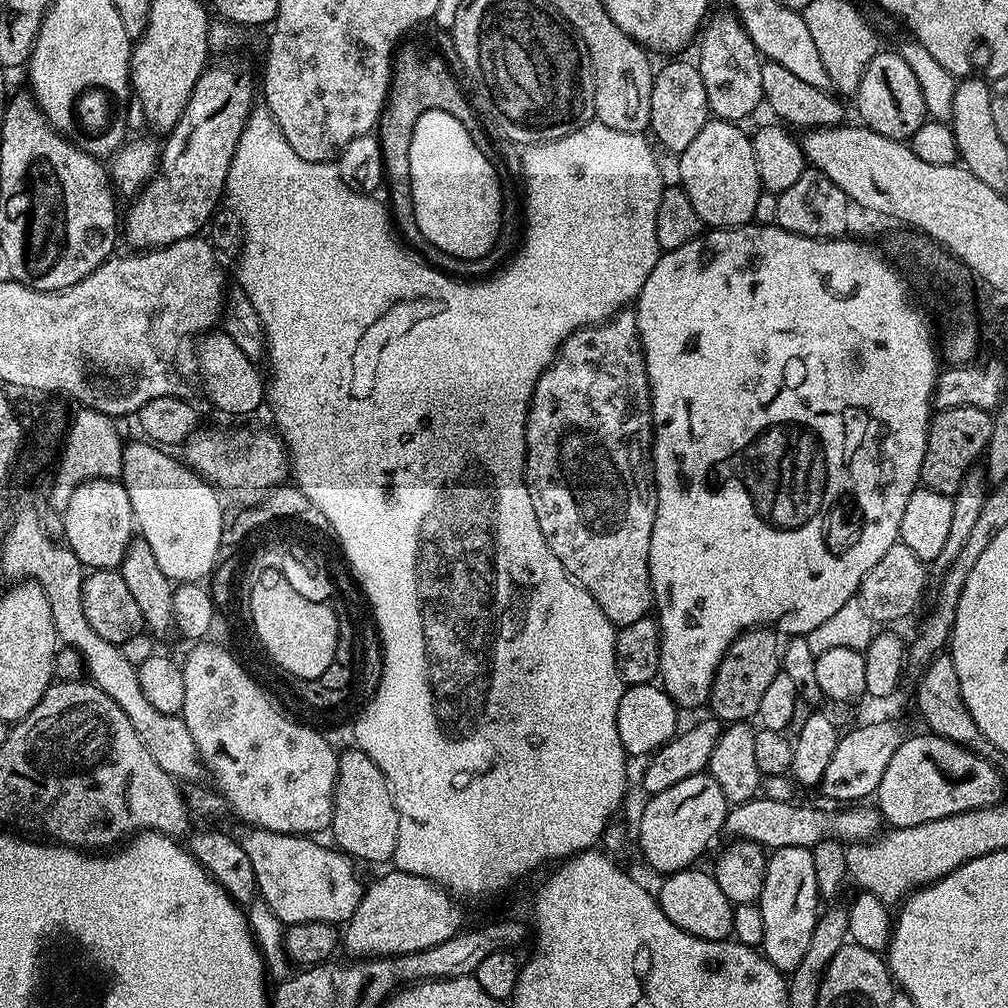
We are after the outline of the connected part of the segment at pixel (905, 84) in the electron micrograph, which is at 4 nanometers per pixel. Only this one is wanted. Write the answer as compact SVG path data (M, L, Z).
M896 50L877 51L876 56L866 66L865 73L862 74L861 84L855 92L854 101L856 101L857 110L860 111L859 119L864 127L886 138L911 141L914 130L918 130L918 126L922 126L926 119L920 112L924 103L918 78L914 78L914 70L906 66L906 62Z

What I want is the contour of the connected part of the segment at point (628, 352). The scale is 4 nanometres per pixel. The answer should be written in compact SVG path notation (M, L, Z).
M621 310L611 320L606 320L602 324L589 324L587 328L579 328L571 332L560 344L556 359L538 378L532 391L532 400L528 403L528 421L524 427L524 441L526 442L524 478L528 481L530 502L534 506L534 518L538 518L538 530L542 530L542 538L546 538L546 546L554 550L554 558L562 562L562 566L572 575L572 579L578 581L591 594L594 602L598 602L598 606L602 608L602 614L606 614L606 618L610 618L610 622L617 626L638 622L643 616L649 615L654 608L648 573L650 530L654 530L654 514L656 513L656 489L649 456L653 431L652 391L646 374L646 362L640 345L635 311Z

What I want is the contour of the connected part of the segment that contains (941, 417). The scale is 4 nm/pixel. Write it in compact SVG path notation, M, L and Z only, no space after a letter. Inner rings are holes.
M974 406L939 409L928 426L920 484L938 494L953 497L960 490L964 476L977 463L975 460L987 453L991 429L992 416L985 409Z

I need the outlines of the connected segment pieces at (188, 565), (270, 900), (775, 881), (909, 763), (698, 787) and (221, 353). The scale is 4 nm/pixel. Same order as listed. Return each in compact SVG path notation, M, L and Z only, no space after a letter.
M141 440L142 442L128 442L123 445L123 450L121 454L121 472L119 479L124 485L124 488L127 490L128 497L130 497L130 504L132 513L135 516L136 528L139 534L139 537L146 542L150 547L150 550L153 551L154 558L157 559L158 566L161 567L162 574L166 574L169 580L175 583L195 583L205 579L217 565L220 554L219 550L222 550L221 542L221 532L224 529L224 521L226 519L226 512L222 510L222 504L217 495L217 489L211 485L206 479L197 475L187 463L177 460L168 455L165 449L162 449L159 445L151 443L146 440Z
M251 826L241 827L238 839L242 850L250 858L250 866L254 866L254 878L258 896L266 902L284 926L298 922L326 922L337 926L343 925L358 906L364 896L365 885L360 884L356 872L352 869L353 861L345 853L335 847L323 848L315 844L315 839L304 834L271 832L265 828Z
M778 848L768 856L768 869L758 903L764 927L762 954L779 972L790 974L798 962L802 962L810 938L814 938L816 917L822 904L818 878L814 878L814 858L809 849Z
M909 735L894 750L894 758L886 762L886 774L882 774L874 794L875 807L885 825L909 828L975 808L989 808L1005 799L1005 777L989 757L941 736L923 735Z
M707 771L683 778L662 793L649 795L646 801L648 805L640 812L640 852L659 874L683 872L693 867L695 860L711 846L712 839L721 835L730 811L722 786Z
M222 330L201 335L200 349L196 352L196 368L200 371L200 384L208 400L228 416L248 416L256 412L266 400L266 380L257 365Z

